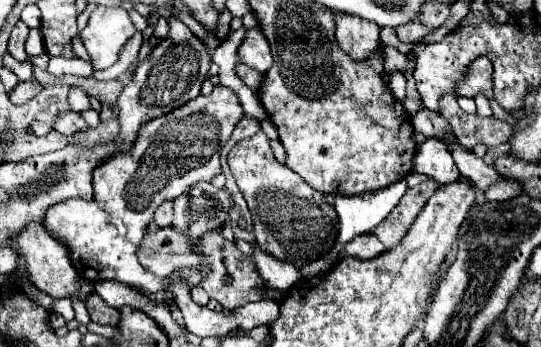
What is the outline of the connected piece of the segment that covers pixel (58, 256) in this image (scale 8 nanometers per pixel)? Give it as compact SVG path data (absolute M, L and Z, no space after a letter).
M31 223L17 237L17 245L19 245L19 255L25 259L25 267L29 271L29 281L33 281L33 285L37 289L41 289L43 293L47 293L55 299L61 299L61 297L77 299L79 277L77 277L77 271L73 269L71 259L69 259L69 249L63 243L53 239L39 223Z

